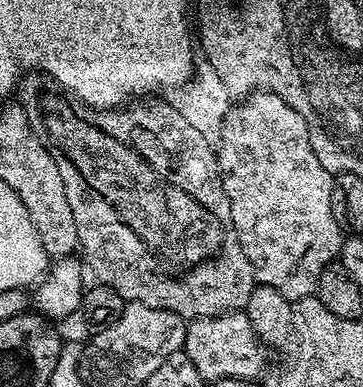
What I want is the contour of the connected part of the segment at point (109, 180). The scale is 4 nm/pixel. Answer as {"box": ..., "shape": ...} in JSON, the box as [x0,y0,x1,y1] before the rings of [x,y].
{"box":[21,91,257,321],"shape":[[[27,91],[23,95],[23,99],[21,98],[21,106],[28,113],[34,112],[34,107],[39,110],[37,134],[39,140],[45,145],[49,157],[53,157],[53,165],[57,165],[57,173],[61,173],[61,182],[65,185],[65,197],[69,201],[69,209],[73,209],[73,221],[77,221],[78,250],[81,252],[82,262],[89,268],[90,274],[92,271],[98,282],[113,289],[127,303],[144,303],[150,307],[172,311],[181,316],[184,321],[197,319],[200,315],[221,315],[224,311],[246,308],[249,297],[254,293],[257,284],[253,265],[249,265],[239,244],[237,233],[225,231],[219,241],[195,237],[195,175],[211,175],[211,183],[207,183],[207,191],[211,196],[215,196],[215,206],[220,207],[220,210],[223,211],[221,215],[225,217],[225,223],[231,219],[229,203],[219,203],[219,199],[225,197],[224,183],[220,177],[218,156],[210,140],[203,138],[197,129],[191,128],[189,121],[185,121],[185,117],[181,117],[178,106],[172,104],[170,107],[167,103],[155,103],[159,101],[143,101],[140,102],[143,103],[140,107],[127,105],[114,111],[97,111],[93,107],[76,105],[66,94],[55,91],[43,91],[40,95],[35,91]]]}

